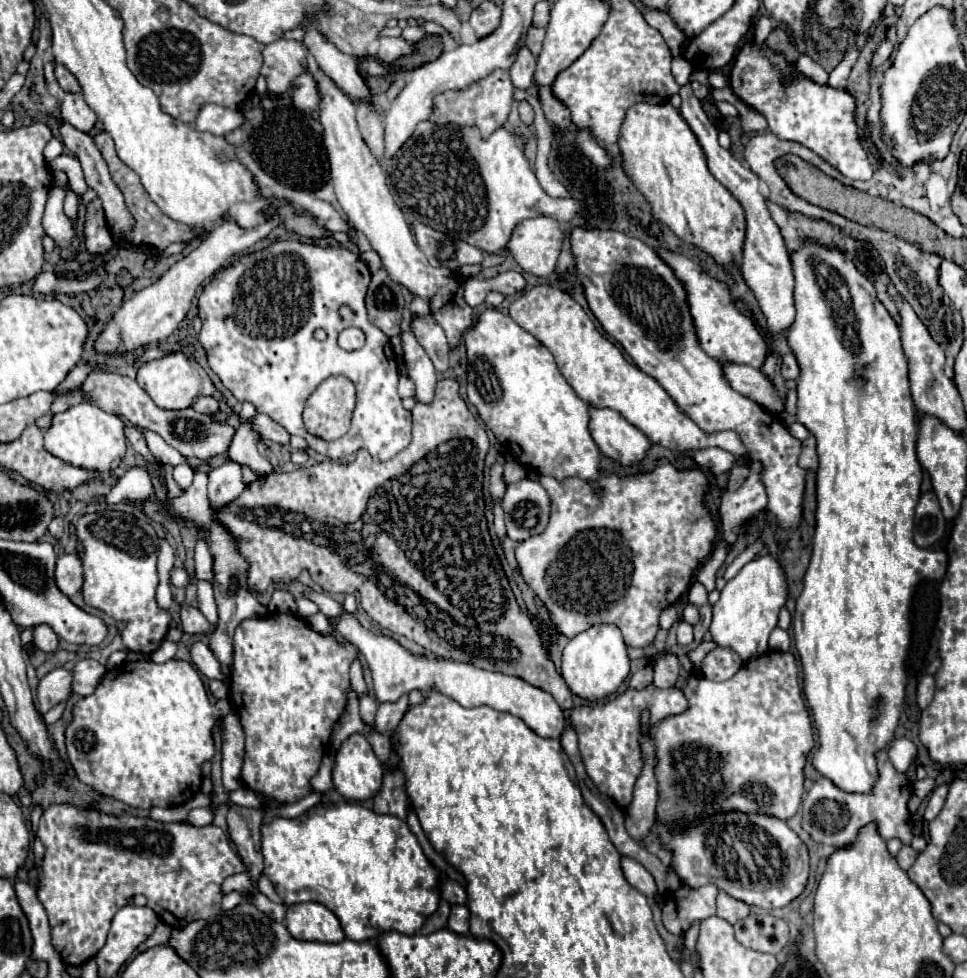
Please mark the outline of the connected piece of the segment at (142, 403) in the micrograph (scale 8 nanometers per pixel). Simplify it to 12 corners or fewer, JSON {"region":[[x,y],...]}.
{"region":[[114,372],[78,388],[100,410],[152,430],[186,458],[228,450],[234,428],[194,408],[164,410]]}

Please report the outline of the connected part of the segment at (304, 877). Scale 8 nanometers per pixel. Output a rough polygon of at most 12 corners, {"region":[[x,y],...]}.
{"region":[[354,802],[262,826],[286,906],[350,940],[416,934],[442,872],[408,824]]}

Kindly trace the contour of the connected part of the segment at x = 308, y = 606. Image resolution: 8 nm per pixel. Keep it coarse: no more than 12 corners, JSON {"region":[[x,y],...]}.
{"region":[[300,598],[298,610],[304,618],[320,612],[312,600]]}

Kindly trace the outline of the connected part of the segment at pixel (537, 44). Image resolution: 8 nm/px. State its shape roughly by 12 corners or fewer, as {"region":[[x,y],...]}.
{"region":[[530,26],[526,46],[534,56],[542,48],[544,28]]}

